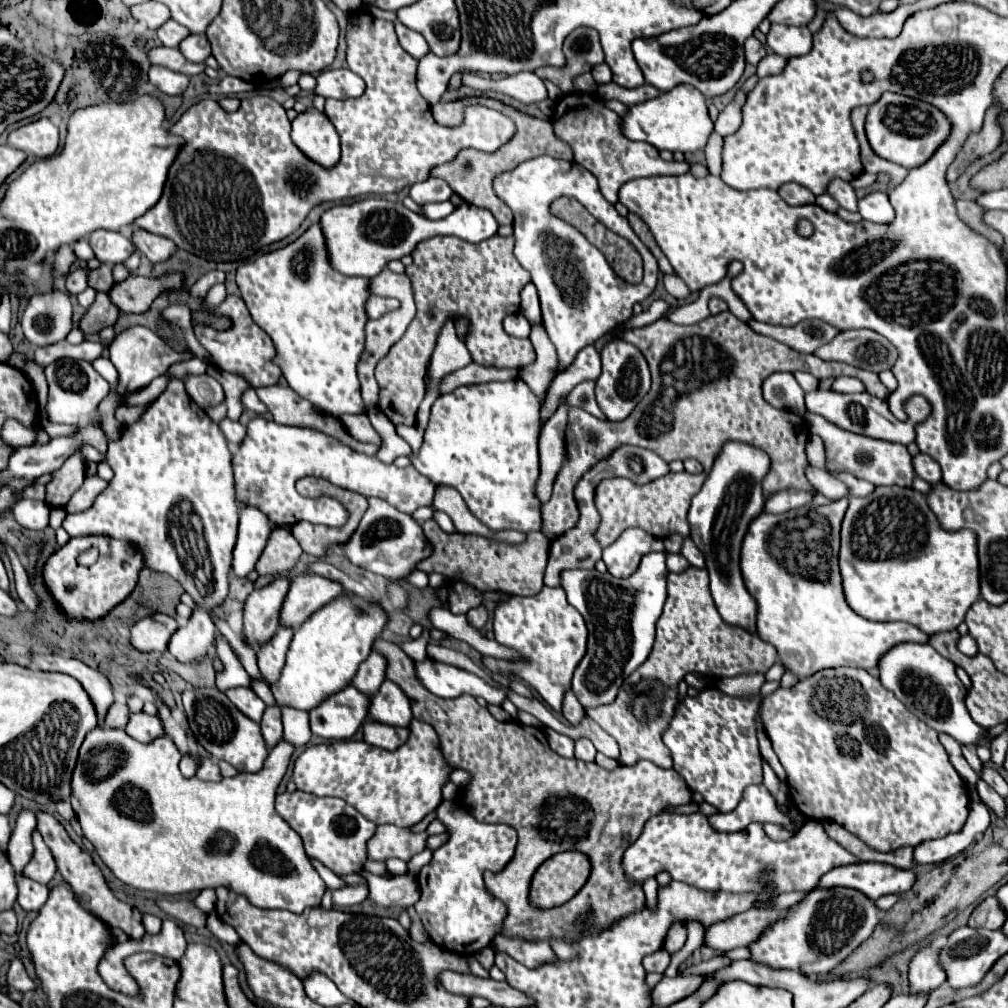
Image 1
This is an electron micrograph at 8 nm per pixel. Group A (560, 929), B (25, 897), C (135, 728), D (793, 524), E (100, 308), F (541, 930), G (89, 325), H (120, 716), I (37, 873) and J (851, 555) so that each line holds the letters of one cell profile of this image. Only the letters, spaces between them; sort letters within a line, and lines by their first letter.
A F
B
C
D
E G
H
I
J

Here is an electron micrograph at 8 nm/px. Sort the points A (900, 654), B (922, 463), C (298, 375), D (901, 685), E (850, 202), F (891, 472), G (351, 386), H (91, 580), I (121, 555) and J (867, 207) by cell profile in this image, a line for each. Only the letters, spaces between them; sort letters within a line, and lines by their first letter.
A D
B
C G
E
F
H I
J

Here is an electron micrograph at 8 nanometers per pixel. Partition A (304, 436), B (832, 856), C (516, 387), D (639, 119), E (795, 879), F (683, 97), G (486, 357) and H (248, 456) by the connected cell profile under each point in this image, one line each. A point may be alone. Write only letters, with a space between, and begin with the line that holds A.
A H
B E
C
D F
G

